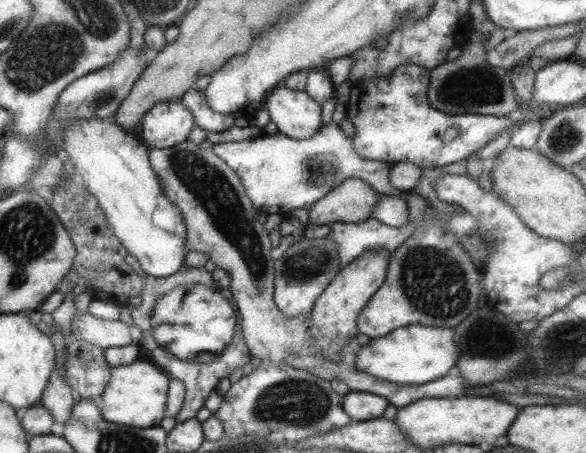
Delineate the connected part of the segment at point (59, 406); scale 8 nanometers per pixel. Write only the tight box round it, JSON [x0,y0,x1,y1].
[38,360,76,437]

